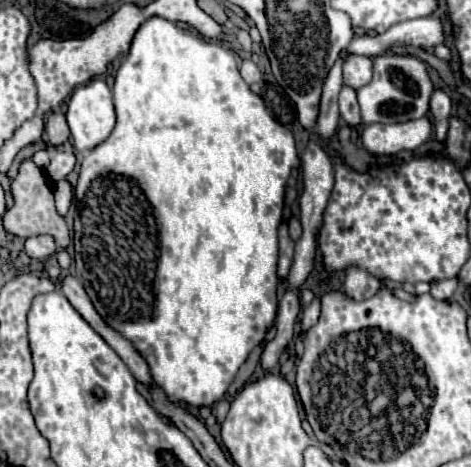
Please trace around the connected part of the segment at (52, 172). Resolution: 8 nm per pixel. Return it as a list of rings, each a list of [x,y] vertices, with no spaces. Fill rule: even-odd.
[[[57,151],[53,157],[51,157],[51,163],[47,167],[47,173],[53,181],[59,181],[59,179],[65,179],[75,167],[75,155],[73,153],[65,153],[65,151]]]

